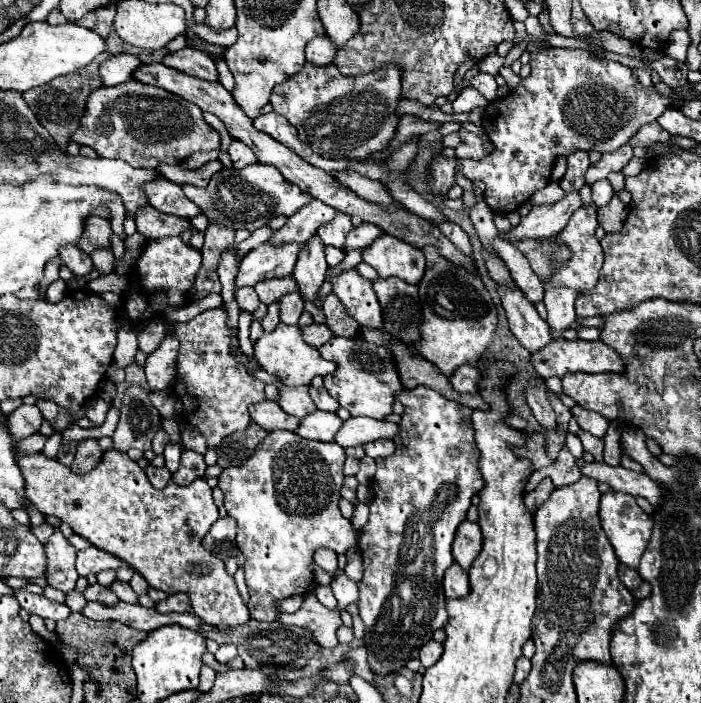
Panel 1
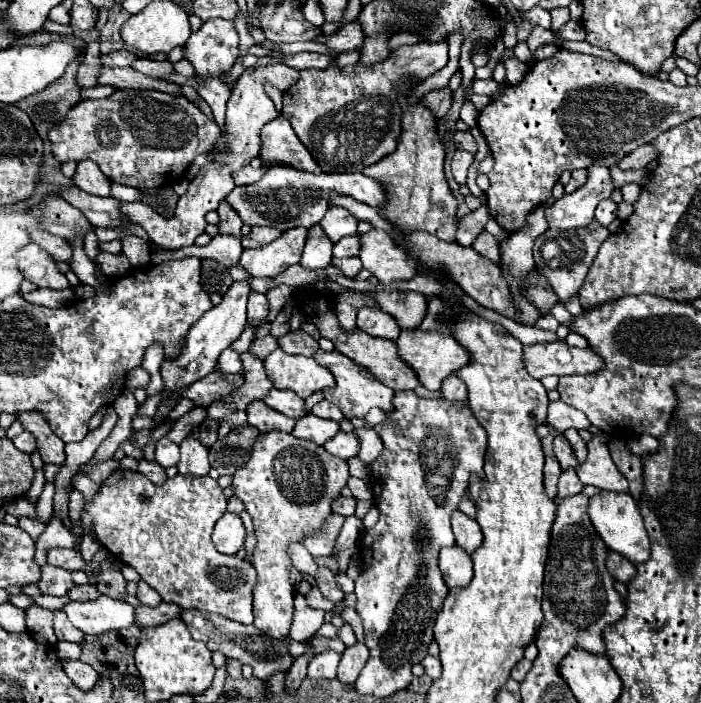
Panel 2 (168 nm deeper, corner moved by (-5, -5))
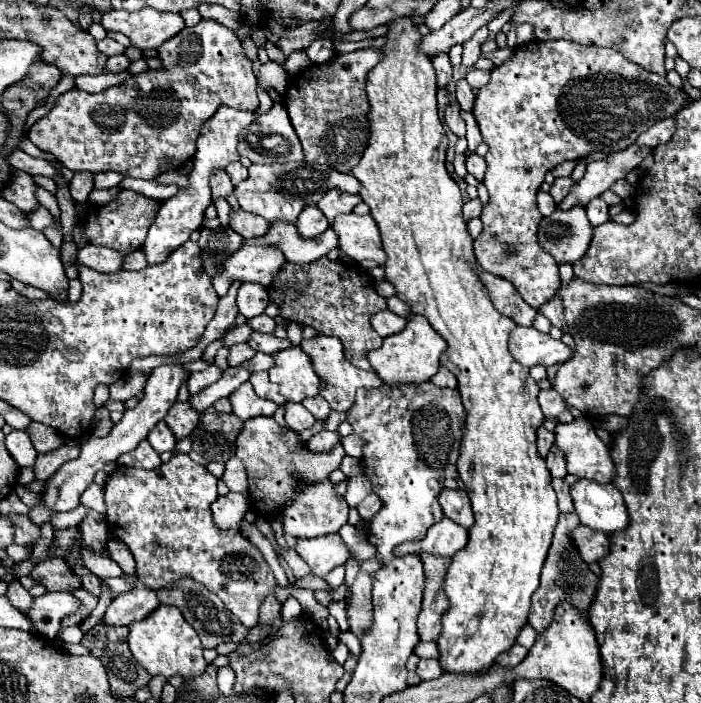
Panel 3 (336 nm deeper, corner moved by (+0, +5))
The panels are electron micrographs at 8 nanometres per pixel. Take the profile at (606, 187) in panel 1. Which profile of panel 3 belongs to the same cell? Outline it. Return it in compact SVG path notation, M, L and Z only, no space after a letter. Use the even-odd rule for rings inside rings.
M595 197L595 201L591 201L585 211L587 211L587 217L589 217L591 225L595 225L595 227L609 219L609 205L601 197Z

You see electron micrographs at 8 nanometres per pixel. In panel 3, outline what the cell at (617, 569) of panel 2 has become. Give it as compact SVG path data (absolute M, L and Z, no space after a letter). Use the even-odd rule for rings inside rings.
M579 525L579 529L575 531L575 545L579 545L579 553L587 563L595 563L609 555L611 541L605 533Z

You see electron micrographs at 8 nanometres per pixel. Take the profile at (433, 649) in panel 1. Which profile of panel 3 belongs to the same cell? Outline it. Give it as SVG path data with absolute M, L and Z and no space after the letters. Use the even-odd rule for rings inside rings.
M421 659L419 665L417 665L417 675L419 675L423 681L439 677L439 675L441 675L439 661L437 661L437 659Z

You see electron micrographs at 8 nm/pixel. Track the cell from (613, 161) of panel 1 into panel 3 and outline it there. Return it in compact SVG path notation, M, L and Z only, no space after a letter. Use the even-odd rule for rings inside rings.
M665 119L665 121L659 121L655 123L651 129L647 129L645 133L639 135L639 139L635 141L639 147L649 147L649 149L655 149L657 145L661 143L667 143L671 139L671 133L675 131L675 119Z

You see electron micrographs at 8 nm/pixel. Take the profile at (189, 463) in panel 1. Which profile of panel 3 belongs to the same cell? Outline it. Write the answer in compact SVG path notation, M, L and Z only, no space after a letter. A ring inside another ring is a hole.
M175 403L169 409L169 413L165 415L165 423L175 433L175 439L181 441L197 427L199 413L195 409L191 409L189 403Z

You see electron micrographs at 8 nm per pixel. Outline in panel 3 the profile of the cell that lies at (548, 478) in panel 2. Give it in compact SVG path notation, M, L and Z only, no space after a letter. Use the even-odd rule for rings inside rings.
M539 427L539 431L537 431L537 447L539 447L539 455L541 455L543 459L547 457L553 441L555 441L555 435L553 435L551 431L547 431L545 427Z

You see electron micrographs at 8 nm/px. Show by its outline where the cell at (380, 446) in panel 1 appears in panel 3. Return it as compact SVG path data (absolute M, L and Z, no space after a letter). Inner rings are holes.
M351 433L351 435L343 437L341 445L343 445L343 449L345 449L345 453L347 453L347 455L351 455L351 457L357 457L357 459L361 457L361 449L363 449L363 439L361 439L359 435Z

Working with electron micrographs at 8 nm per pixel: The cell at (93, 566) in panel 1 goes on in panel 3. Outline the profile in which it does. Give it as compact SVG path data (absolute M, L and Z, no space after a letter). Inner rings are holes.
M9 515L15 525L15 543L19 545L35 545L41 539L41 529L31 525L27 515Z

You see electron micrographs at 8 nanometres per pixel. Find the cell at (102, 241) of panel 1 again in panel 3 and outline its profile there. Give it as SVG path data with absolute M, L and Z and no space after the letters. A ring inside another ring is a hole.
M13 169L11 185L1 191L1 197L7 199L7 201L11 201L13 205L17 205L19 209L23 209L25 213L33 213L35 209L41 207L41 203L37 199L37 183L25 171Z

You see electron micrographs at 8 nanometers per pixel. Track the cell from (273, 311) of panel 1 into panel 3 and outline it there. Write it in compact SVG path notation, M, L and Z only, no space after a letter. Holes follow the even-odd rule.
M237 343L237 345L231 347L231 353L229 353L227 361L229 361L231 367L237 367L237 365L249 361L255 353L257 353L257 351L255 351L251 345L247 345L247 343Z

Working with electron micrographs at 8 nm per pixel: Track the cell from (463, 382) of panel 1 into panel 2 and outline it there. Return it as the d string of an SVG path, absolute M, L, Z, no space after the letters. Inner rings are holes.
M450 375L444 379L442 383L442 395L448 399L448 401L466 401L466 385L456 377L456 375Z

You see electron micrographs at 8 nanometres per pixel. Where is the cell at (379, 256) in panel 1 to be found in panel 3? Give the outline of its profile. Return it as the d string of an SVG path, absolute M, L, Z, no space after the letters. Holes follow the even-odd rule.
M349 213L337 217L331 227L335 229L335 233L339 233L339 247L357 263L363 259L371 259L383 265L387 261L387 253L381 245L379 227L373 217Z

